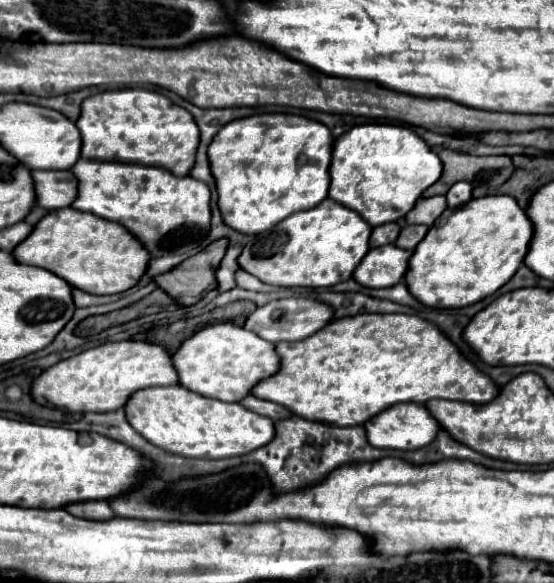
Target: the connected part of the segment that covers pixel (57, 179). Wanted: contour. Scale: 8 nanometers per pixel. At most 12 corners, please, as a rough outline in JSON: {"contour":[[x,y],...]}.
{"contour":[[34,170],[36,204],[66,208],[76,198],[68,170]]}

